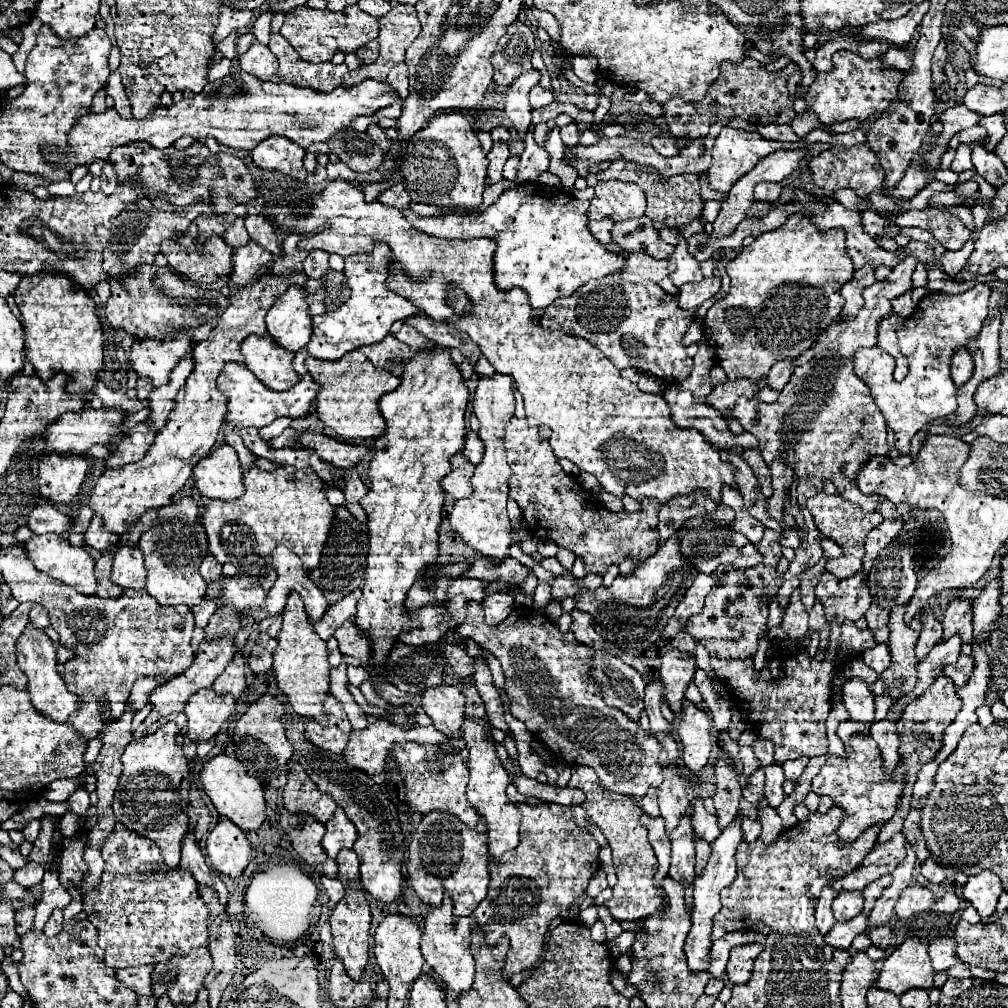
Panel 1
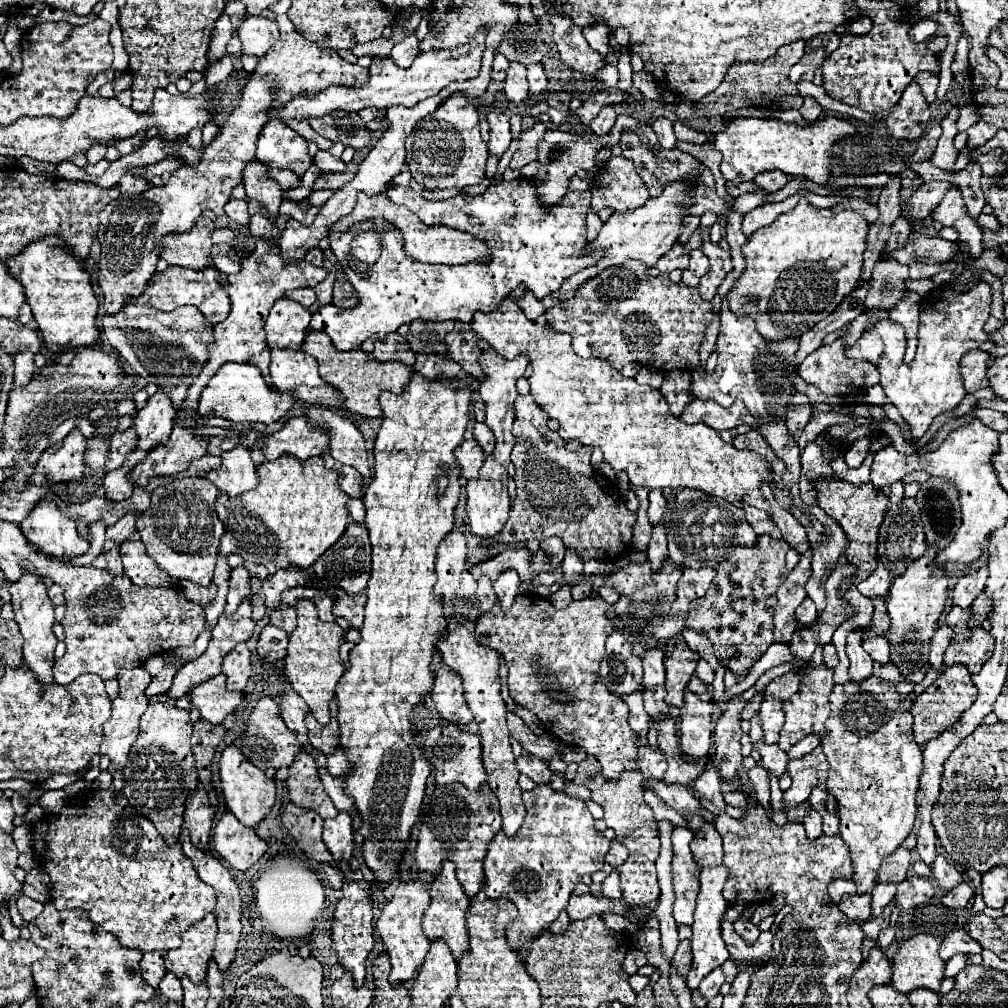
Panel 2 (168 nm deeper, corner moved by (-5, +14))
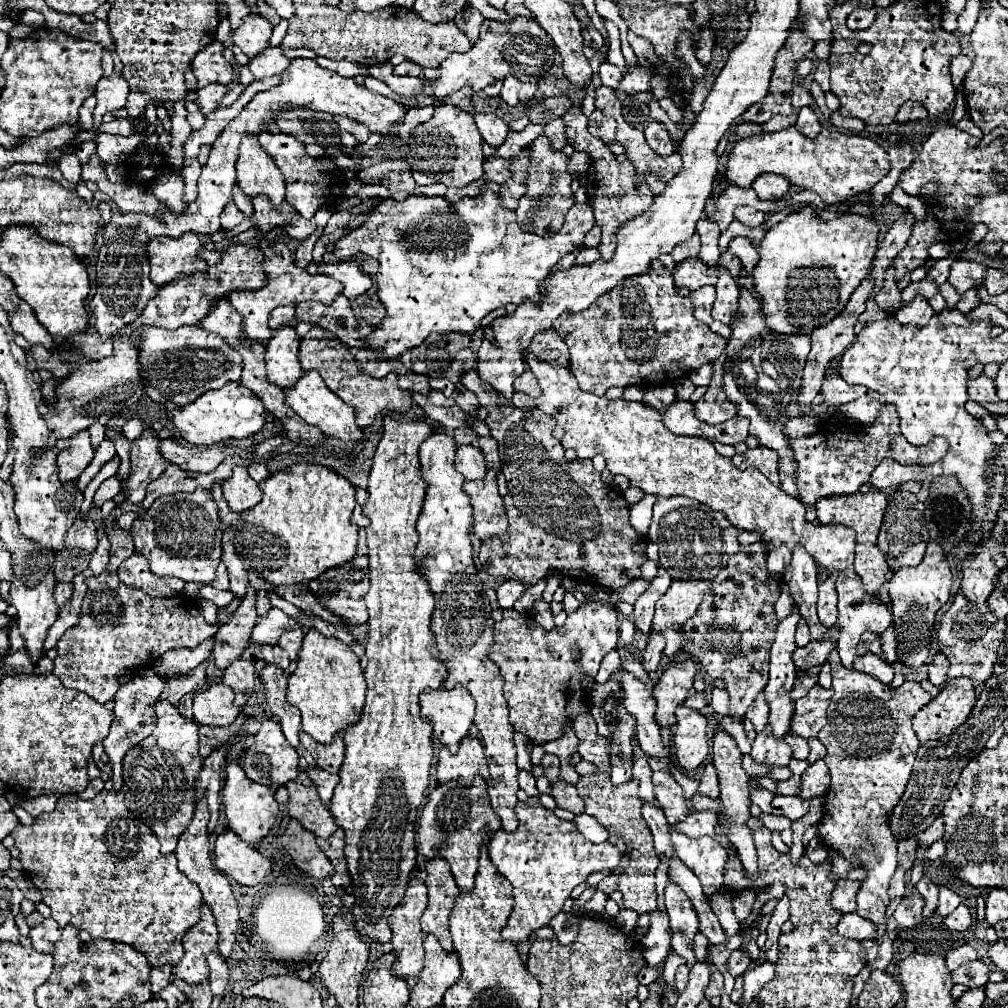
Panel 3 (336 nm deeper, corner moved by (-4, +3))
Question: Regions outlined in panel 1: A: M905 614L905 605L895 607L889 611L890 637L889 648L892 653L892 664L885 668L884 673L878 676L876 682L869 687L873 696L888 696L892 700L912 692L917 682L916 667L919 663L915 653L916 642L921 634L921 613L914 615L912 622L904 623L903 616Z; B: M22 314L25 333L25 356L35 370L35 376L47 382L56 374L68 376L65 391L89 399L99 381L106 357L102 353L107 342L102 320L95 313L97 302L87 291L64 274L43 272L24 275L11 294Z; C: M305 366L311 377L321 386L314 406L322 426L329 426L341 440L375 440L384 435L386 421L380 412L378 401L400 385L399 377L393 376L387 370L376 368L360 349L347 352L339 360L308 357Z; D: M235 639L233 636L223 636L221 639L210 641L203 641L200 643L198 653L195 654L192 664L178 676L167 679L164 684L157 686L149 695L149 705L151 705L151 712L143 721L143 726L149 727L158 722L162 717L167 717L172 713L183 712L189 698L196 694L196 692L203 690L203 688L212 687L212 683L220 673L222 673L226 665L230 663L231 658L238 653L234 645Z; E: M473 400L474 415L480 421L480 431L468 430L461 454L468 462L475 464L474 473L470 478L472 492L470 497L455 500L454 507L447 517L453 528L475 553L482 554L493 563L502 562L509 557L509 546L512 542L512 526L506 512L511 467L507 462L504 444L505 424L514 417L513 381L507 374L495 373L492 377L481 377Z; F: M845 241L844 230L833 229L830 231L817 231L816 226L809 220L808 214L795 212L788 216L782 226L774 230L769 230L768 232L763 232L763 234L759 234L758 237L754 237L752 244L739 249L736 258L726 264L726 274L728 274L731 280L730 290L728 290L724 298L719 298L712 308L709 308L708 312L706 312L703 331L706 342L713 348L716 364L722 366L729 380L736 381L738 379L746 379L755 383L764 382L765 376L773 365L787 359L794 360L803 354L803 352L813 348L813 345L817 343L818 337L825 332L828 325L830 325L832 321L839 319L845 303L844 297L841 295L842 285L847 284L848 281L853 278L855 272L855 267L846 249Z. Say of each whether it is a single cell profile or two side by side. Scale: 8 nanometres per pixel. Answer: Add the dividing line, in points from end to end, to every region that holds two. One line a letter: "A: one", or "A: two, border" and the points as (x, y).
A: one
B: one
C: one
D: one
E: two, border (477, 433), (484, 446), (483, 456), (477, 465)
F: one

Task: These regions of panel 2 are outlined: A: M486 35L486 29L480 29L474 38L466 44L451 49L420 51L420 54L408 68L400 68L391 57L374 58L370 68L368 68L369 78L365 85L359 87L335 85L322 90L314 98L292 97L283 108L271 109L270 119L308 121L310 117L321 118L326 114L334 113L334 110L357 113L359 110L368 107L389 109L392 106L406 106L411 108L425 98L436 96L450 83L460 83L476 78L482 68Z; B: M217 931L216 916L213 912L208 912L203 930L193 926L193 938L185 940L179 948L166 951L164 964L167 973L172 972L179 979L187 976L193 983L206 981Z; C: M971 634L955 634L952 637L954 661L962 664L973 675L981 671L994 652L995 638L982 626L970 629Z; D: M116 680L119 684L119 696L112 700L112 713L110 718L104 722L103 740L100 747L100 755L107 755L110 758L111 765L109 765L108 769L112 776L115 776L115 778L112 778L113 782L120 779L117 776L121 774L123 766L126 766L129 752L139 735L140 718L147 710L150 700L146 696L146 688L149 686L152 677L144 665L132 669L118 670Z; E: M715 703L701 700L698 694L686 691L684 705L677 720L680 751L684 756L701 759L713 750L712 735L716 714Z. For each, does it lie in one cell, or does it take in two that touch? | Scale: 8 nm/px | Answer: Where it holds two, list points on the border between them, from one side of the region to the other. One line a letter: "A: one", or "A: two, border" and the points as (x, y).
A: one
B: one
C: one
D: one
E: one

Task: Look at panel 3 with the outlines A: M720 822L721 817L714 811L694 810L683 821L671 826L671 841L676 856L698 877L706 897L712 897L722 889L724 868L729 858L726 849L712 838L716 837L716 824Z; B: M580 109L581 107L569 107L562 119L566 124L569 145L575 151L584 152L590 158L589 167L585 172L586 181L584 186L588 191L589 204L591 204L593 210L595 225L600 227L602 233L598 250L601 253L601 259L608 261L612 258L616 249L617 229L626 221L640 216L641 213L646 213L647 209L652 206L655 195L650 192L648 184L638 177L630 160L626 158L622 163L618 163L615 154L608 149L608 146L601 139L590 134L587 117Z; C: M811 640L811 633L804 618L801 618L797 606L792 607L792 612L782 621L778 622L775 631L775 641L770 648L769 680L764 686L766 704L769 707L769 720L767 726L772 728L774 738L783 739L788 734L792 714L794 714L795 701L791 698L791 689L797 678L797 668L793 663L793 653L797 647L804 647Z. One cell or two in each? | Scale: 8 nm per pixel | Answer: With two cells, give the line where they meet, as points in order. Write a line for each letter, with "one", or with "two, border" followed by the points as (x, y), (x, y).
A: two, border (672, 829), (694, 838), (704, 835), (708, 835), (711, 838)
B: one
C: two, border (801, 618), (797, 622), (794, 631), (794, 641), (797, 646)

